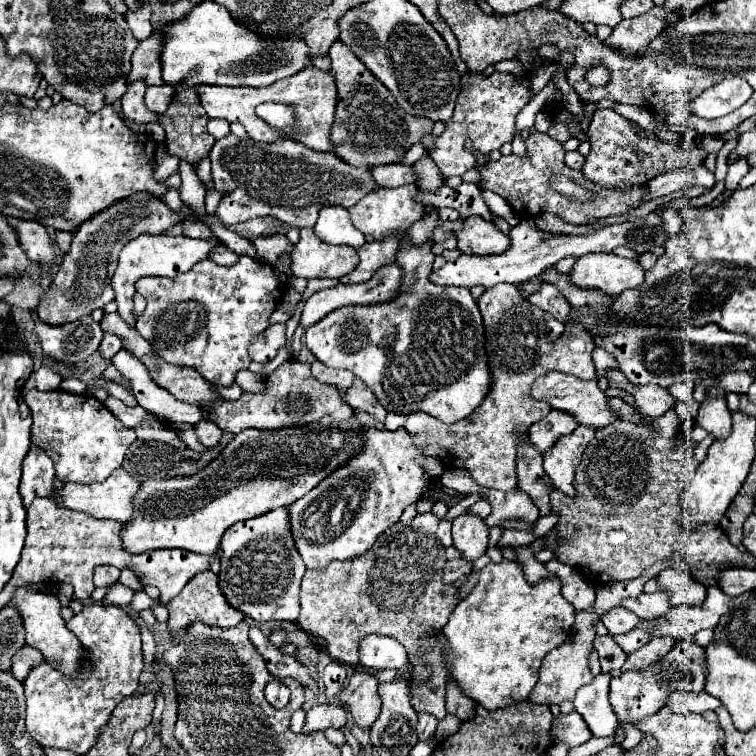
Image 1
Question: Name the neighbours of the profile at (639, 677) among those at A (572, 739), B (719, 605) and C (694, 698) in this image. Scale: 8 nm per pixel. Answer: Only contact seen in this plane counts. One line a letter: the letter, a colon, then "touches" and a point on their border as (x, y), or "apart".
A: apart
B: touches (683, 638)
C: touches (681, 691)

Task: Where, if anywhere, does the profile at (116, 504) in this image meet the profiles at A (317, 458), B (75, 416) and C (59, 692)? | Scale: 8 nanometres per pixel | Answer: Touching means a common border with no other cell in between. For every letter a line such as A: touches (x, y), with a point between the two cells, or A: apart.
A: touches (134, 504)
B: touches (93, 481)
C: apart

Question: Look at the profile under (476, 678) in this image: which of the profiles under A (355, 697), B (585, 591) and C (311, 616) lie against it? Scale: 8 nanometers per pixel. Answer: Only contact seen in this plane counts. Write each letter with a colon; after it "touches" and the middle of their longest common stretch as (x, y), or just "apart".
A: apart
B: touches (563, 595)
C: touches (450, 613)

